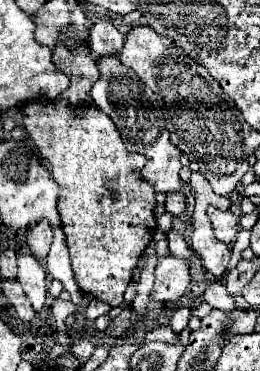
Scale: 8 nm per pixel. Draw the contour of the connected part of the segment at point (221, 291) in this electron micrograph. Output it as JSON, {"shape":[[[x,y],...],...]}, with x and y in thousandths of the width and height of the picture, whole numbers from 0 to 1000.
{"shape":[[[808,765],[792,782],[785,782],[785,814],[800,814],[815,830],[838,830],[869,846],[892,846],[908,836],[908,819],[892,809],[892,798],[869,787],[869,771],[862,765]]]}

